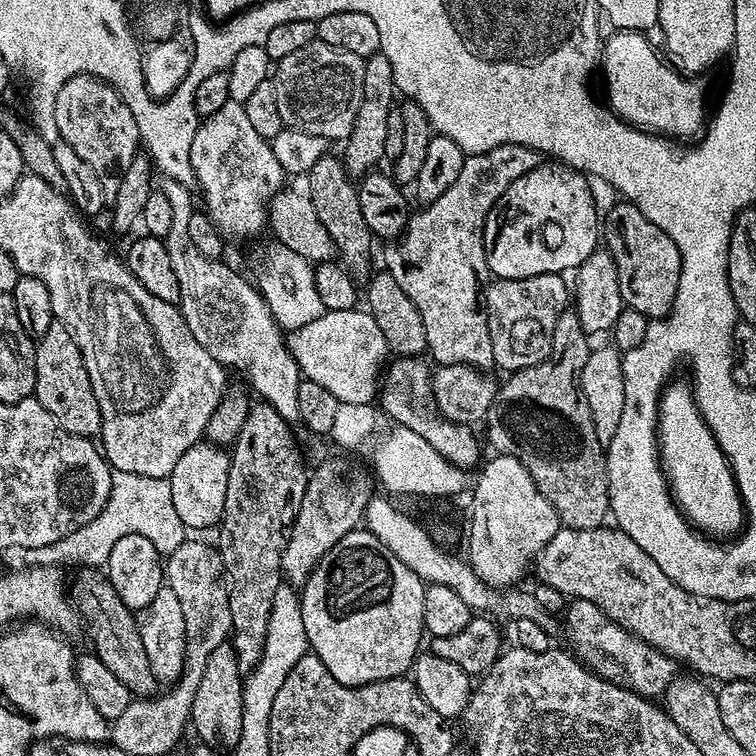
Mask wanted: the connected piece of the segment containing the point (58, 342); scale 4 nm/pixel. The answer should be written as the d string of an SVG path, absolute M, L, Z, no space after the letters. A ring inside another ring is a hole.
M54 322L50 330L46 330L44 336L36 340L36 390L34 398L66 430L75 436L86 436L89 438L99 437L100 427L102 426L102 414L98 410L98 398L94 398L94 390L90 386L90 374L86 374L86 362L82 362L82 354L78 342L70 334L66 325Z

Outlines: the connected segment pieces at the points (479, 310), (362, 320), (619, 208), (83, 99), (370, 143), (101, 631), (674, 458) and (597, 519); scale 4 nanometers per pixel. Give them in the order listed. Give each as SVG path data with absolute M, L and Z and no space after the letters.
M503 144L502 146L494 146L494 150L471 153L465 159L462 170L458 173L458 179L454 181L454 186L450 186L450 190L446 190L446 194L442 194L442 198L434 198L434 202L423 205L419 209L421 212L413 211L408 217L407 226L400 233L398 239L385 247L388 249L384 252L383 267L394 278L394 282L398 282L398 286L402 286L402 290L406 290L406 298L410 298L410 302L414 302L414 306L418 306L418 314L422 314L422 326L426 326L426 342L428 343L426 352L433 361L435 361L434 359L437 360L435 362L437 365L469 364L471 368L481 370L491 369L495 365L494 346L490 342L490 330L488 329L488 309L484 306L484 293L486 291L486 285L490 280L488 255L484 249L484 227L488 221L488 216L492 213L493 208L496 207L497 202L502 198L502 194L506 194L510 182L522 178L524 172L534 170L541 163L541 153L535 152L532 148L518 146L517 144Z
M365 309L325 311L302 327L292 328L285 337L288 349L298 362L301 375L323 386L342 404L372 404L379 391L379 382L386 359L388 343Z
M619 203L608 213L603 213L602 244L614 258L614 266L618 266L618 286L622 290L622 298L627 307L638 310L646 317L663 318L671 312L678 290L678 246L674 246L674 238L658 230L658 226L654 226L654 222L638 210L638 206Z
M97 76L70 78L62 90L58 90L58 98L54 102L54 122L59 139L71 146L74 154L78 154L78 158L82 158L82 162L98 174L105 197L115 196L122 174L126 174L141 147L134 114L130 114L130 106L126 106L116 89Z
M375 52L373 56L367 57L364 62L364 81L362 82L362 106L358 106L358 118L354 118L354 130L350 130L346 143L343 145L344 154L342 153L342 161L348 175L352 178L363 178L377 167L379 160L385 159L384 147L386 146L386 118L390 118L390 114L394 110L392 99L397 99L398 93L396 83L394 82L394 74L390 66L390 58L386 58L384 53Z
M99 568L79 569L76 577L70 580L70 599L77 617L84 619L84 632L88 635L91 651L123 682L133 697L147 698L155 696L158 685L154 670L146 659L146 650L142 646L142 634L136 625L136 612L118 598L118 590L109 582L107 575Z
M672 382L661 391L658 432L658 459L680 511L701 533L716 538L735 537L746 524L744 502L732 477L732 466L708 428L696 405L695 391L689 385L687 388Z
M564 311L554 322L550 354L534 366L511 373L508 381L497 387L486 417L491 451L518 458L554 506L561 525L574 530L599 528L610 516L606 448L594 434L590 406L580 393L582 366L586 366L590 351L588 340L589 333L582 330L576 311Z

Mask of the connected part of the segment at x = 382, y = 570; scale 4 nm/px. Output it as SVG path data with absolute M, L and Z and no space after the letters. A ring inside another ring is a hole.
M357 530L346 534L314 566L300 592L302 626L306 626L309 649L338 682L351 688L405 675L421 651L420 639L426 636L422 618L425 587L418 574L386 550L372 532Z

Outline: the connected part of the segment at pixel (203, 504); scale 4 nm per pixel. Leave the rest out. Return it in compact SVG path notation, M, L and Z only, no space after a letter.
M206 440L194 442L191 448L178 458L168 481L174 510L182 519L185 529L202 530L214 525L217 527L221 523L230 460L231 455L221 445L209 444Z

